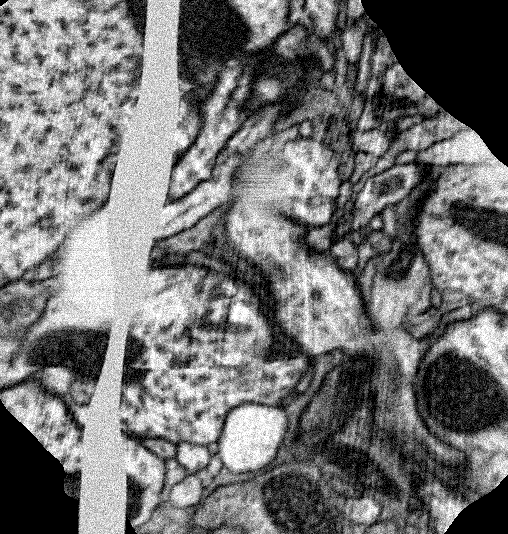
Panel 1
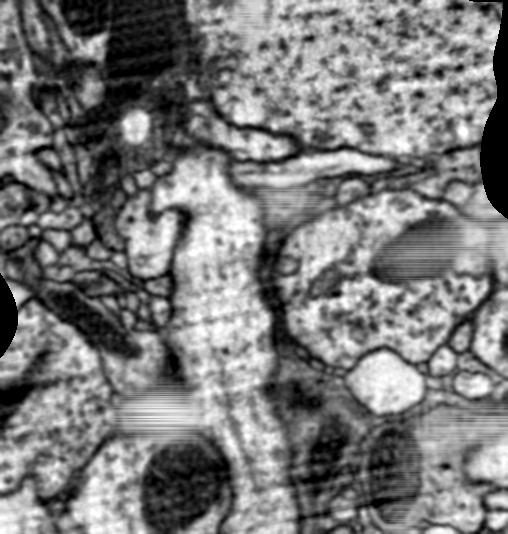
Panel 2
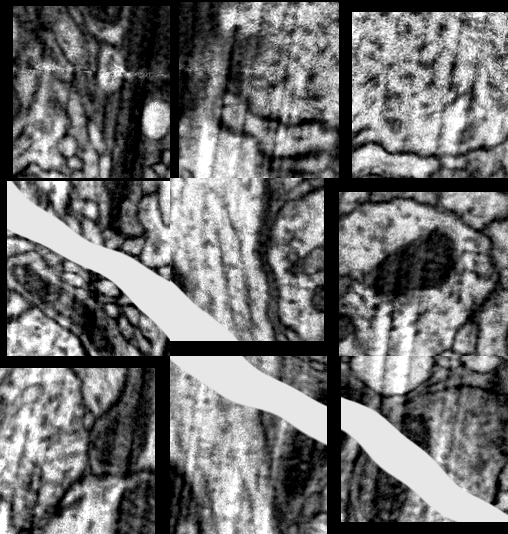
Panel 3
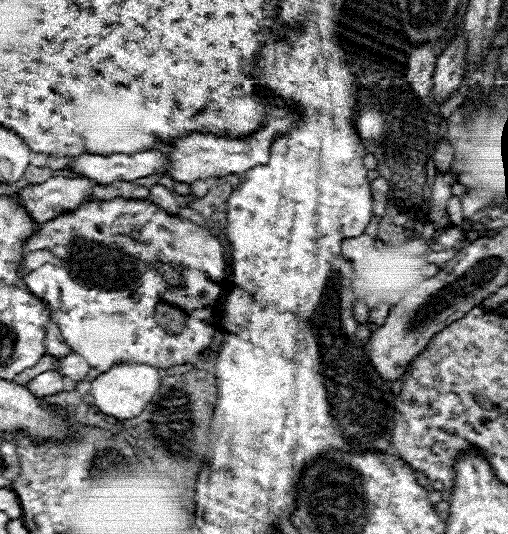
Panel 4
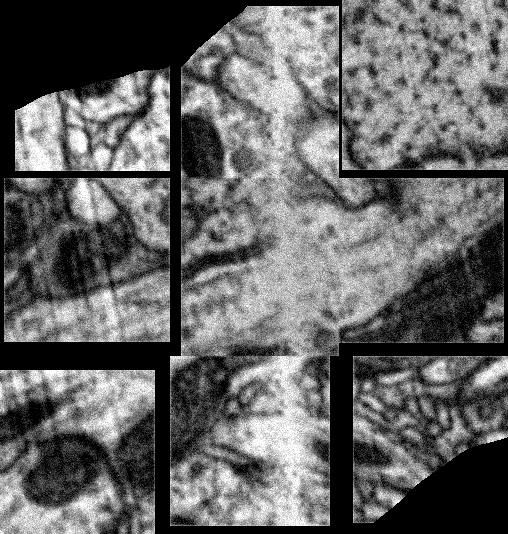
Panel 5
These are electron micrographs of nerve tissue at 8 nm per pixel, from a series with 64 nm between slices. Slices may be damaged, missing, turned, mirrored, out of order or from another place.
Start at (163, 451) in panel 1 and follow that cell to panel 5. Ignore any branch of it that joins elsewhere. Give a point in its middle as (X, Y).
(114, 130)

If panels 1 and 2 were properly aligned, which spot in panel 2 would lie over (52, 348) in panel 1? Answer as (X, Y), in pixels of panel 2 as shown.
(440, 227)

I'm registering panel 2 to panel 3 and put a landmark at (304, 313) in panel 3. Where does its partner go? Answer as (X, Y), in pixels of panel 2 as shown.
(317, 332)

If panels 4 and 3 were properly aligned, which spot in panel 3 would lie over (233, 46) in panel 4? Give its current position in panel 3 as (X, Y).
(294, 33)

